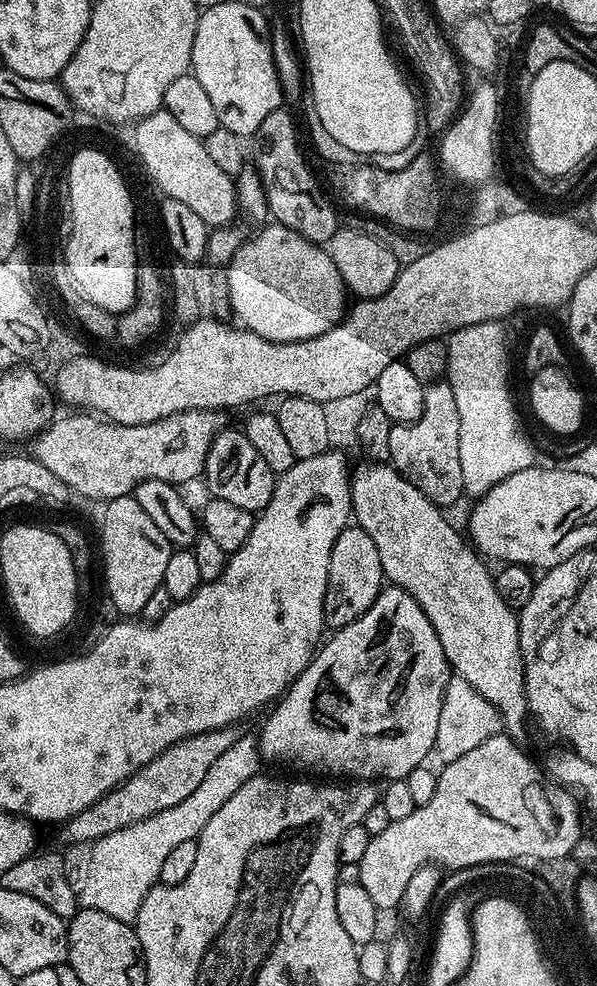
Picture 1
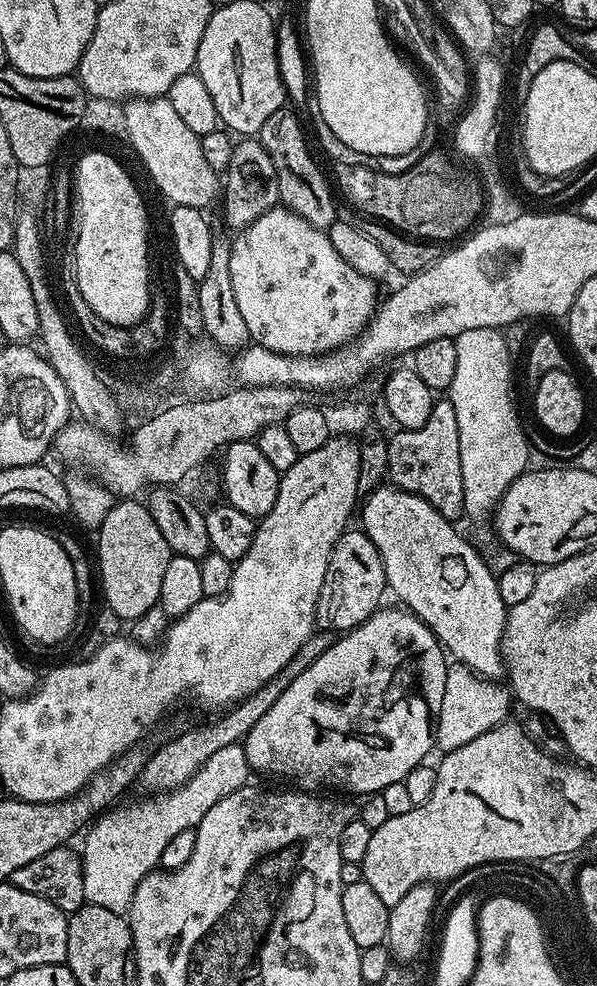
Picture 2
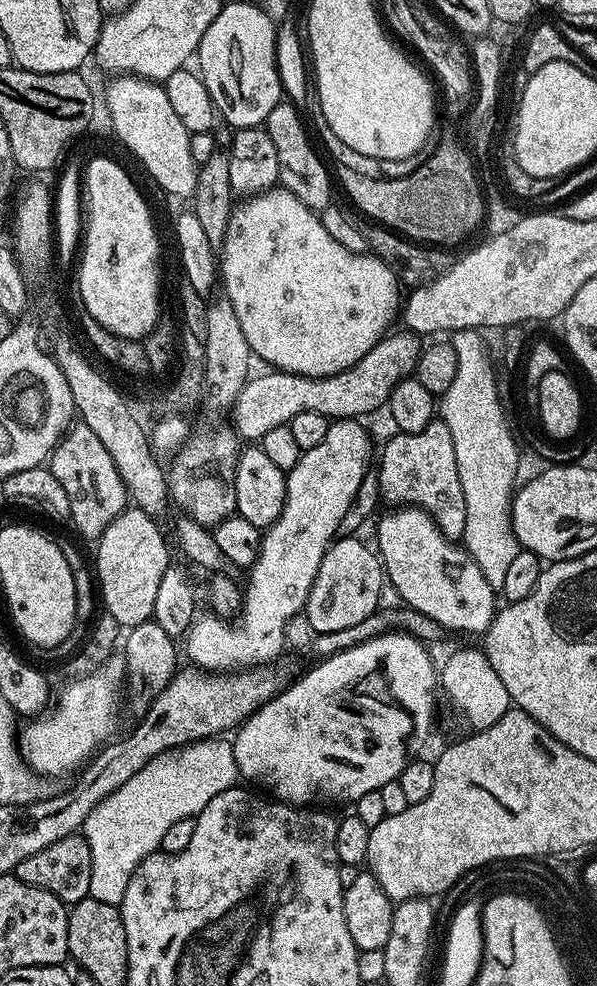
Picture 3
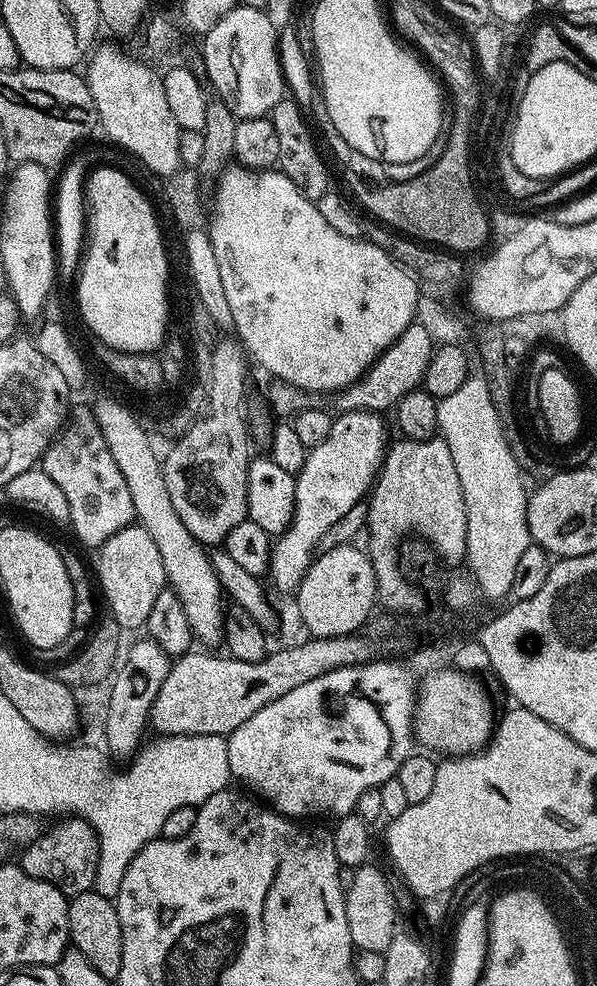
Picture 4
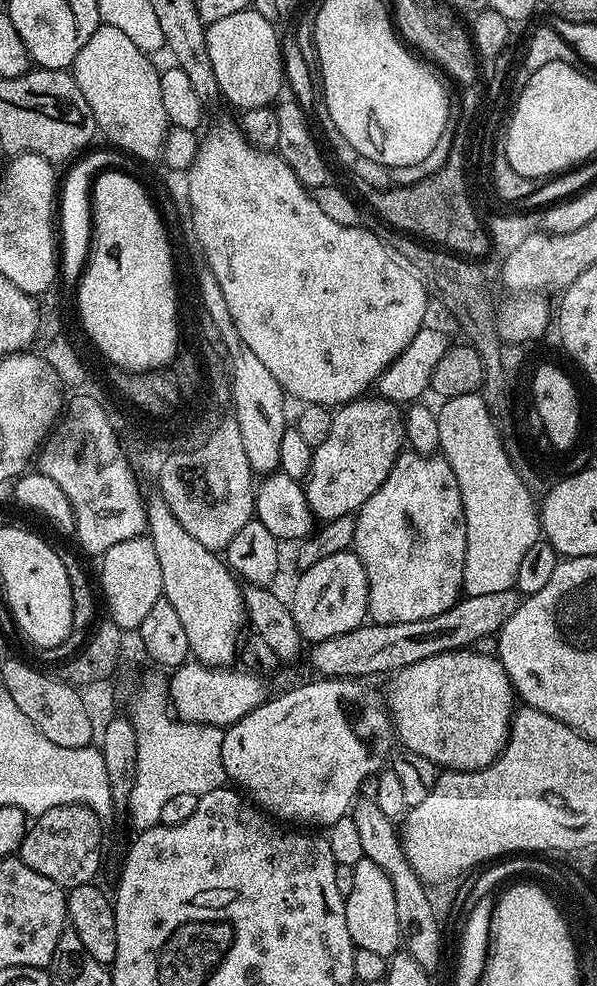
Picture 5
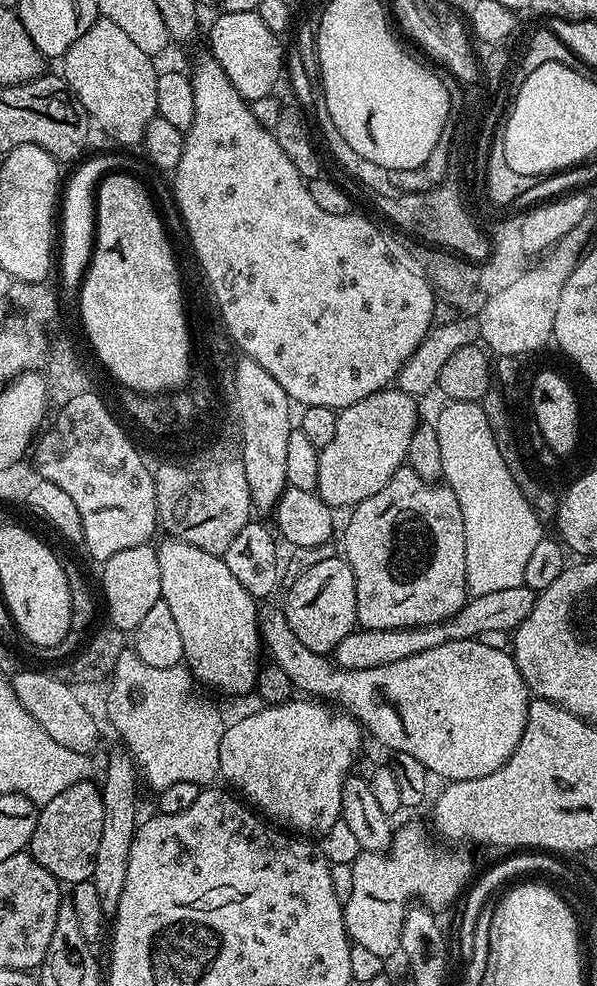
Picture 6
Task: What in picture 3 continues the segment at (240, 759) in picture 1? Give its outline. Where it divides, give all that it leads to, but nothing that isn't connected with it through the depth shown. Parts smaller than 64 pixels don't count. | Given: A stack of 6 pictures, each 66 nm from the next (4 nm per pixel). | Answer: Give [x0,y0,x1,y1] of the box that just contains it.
[82,738,239,906]

